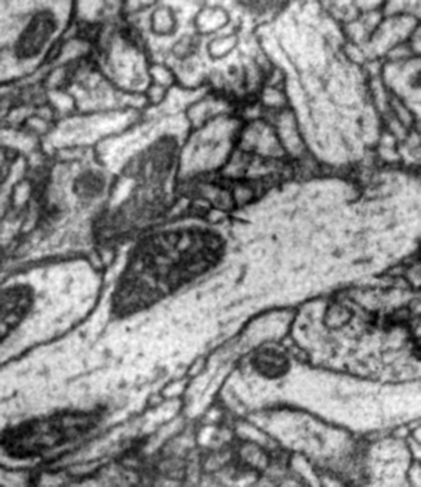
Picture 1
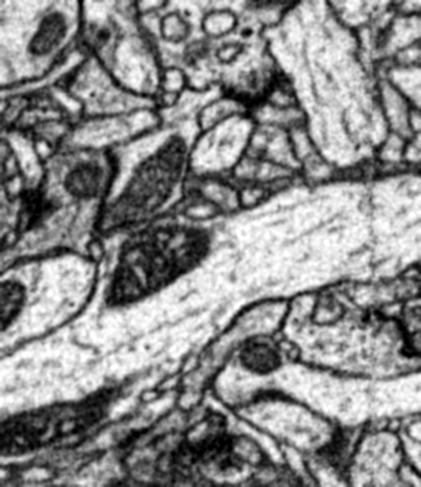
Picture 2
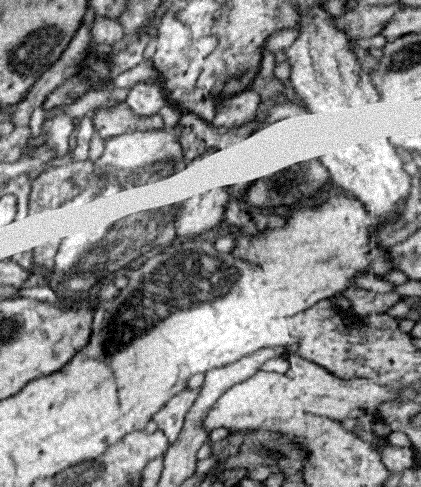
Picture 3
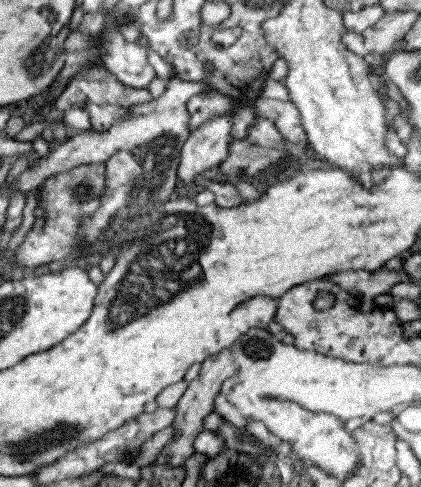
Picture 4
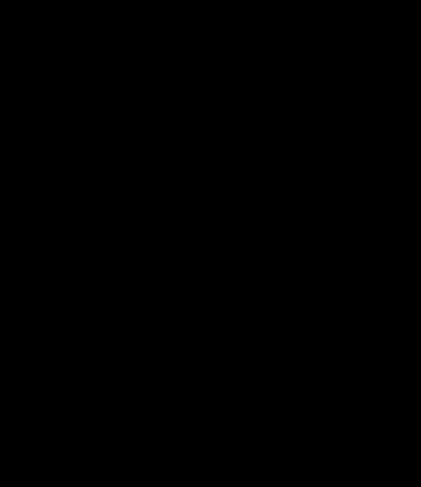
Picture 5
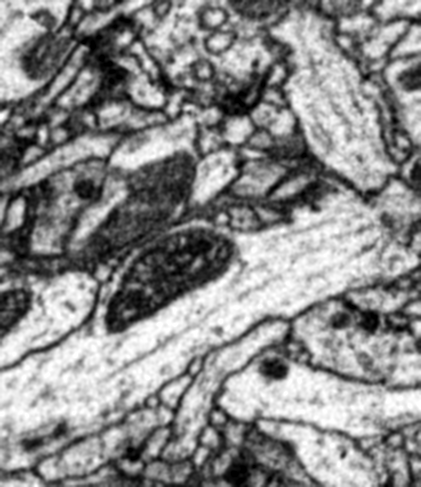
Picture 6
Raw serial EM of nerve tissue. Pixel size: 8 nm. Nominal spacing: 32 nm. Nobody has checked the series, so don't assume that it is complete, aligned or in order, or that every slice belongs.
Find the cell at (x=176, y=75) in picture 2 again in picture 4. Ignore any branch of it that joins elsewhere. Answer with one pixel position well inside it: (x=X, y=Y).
(x=163, y=69)

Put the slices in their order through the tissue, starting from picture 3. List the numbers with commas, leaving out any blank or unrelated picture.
3, 6, 4, 1, 2

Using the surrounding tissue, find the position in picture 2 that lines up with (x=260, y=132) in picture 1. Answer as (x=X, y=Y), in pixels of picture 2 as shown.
(x=269, y=136)

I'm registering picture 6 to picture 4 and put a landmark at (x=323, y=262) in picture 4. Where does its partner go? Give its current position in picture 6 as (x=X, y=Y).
(x=338, y=281)

